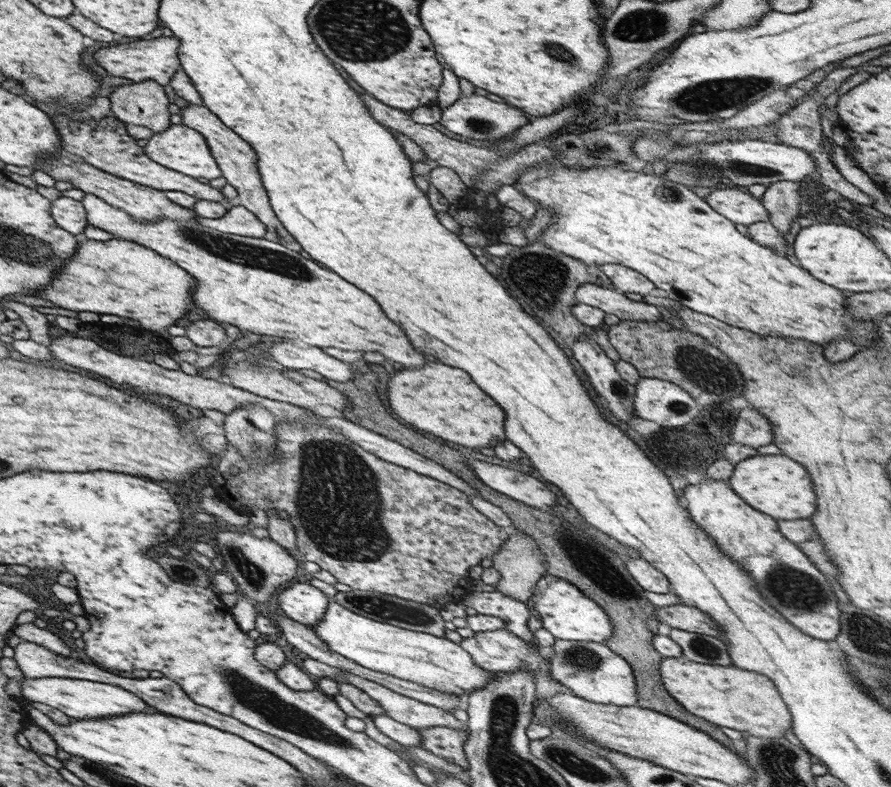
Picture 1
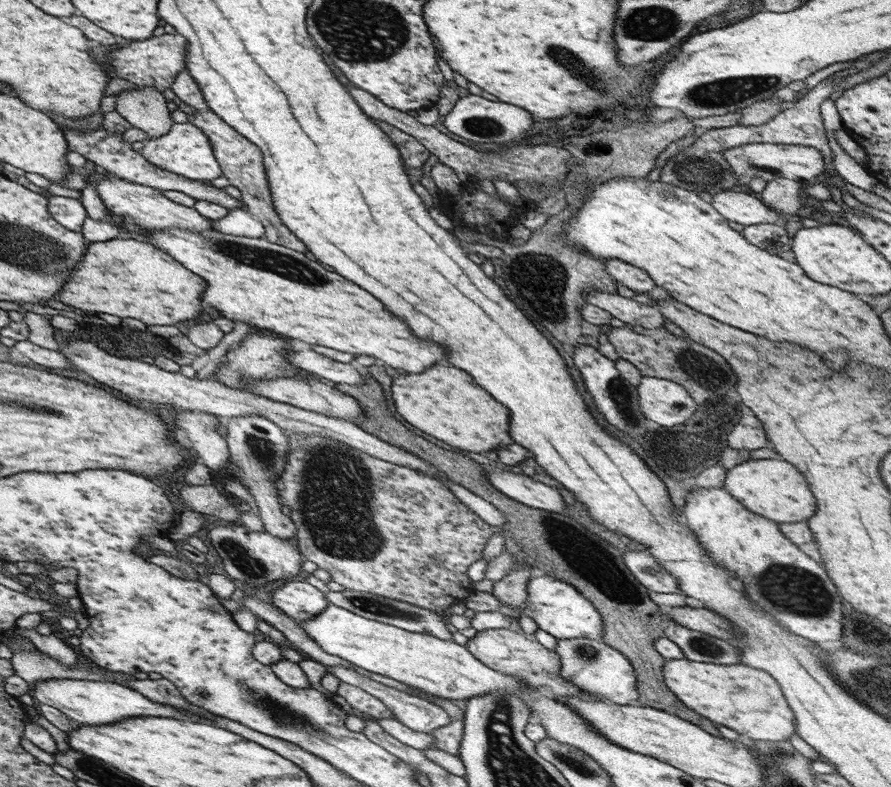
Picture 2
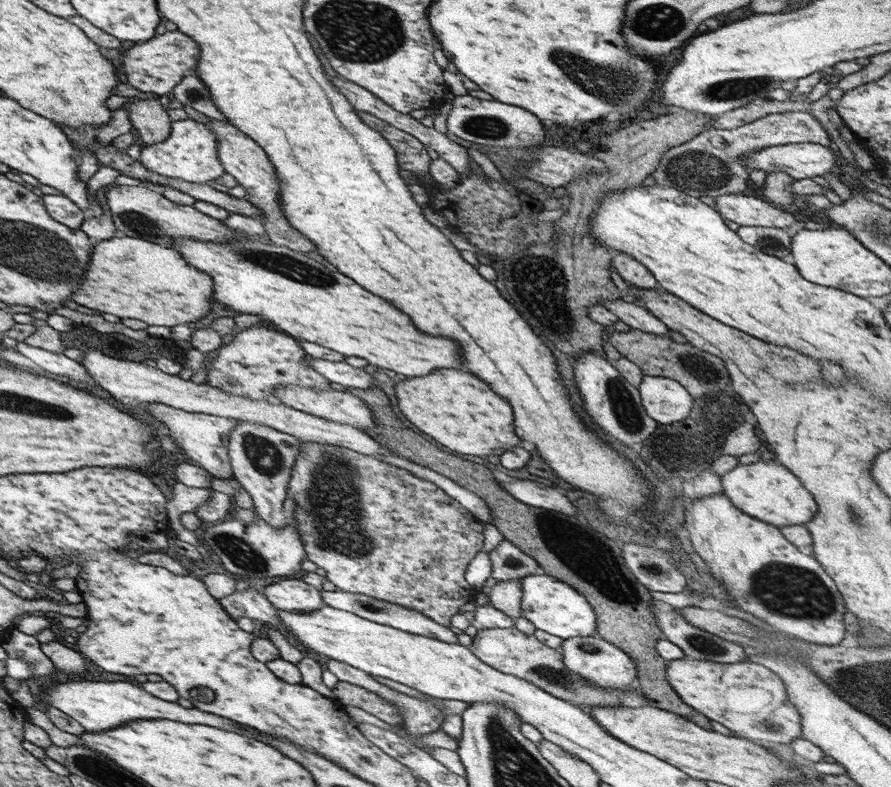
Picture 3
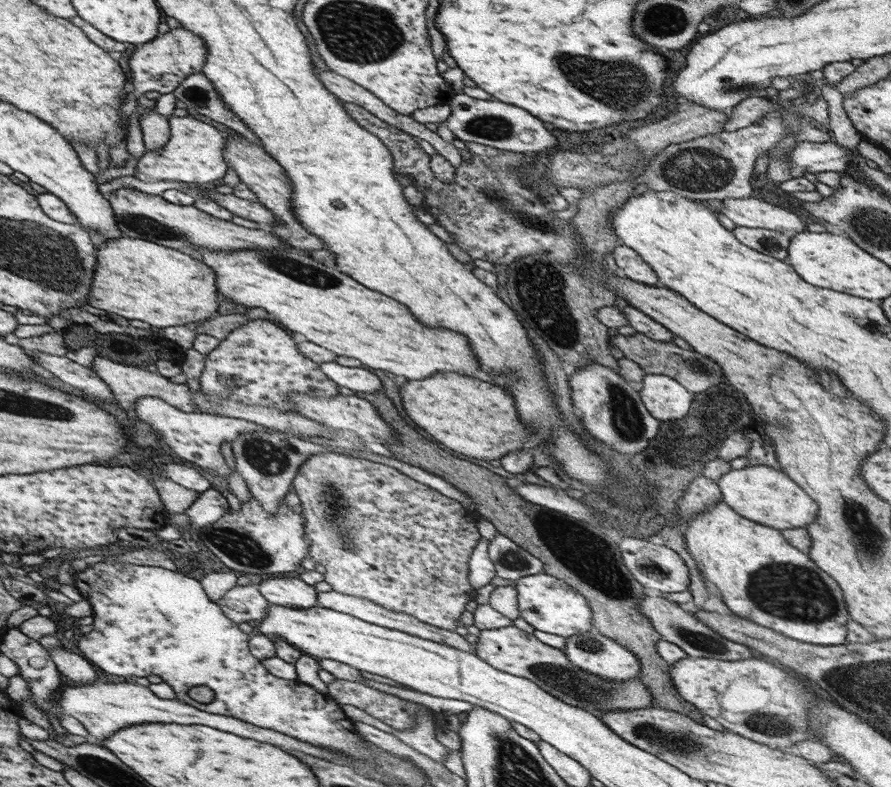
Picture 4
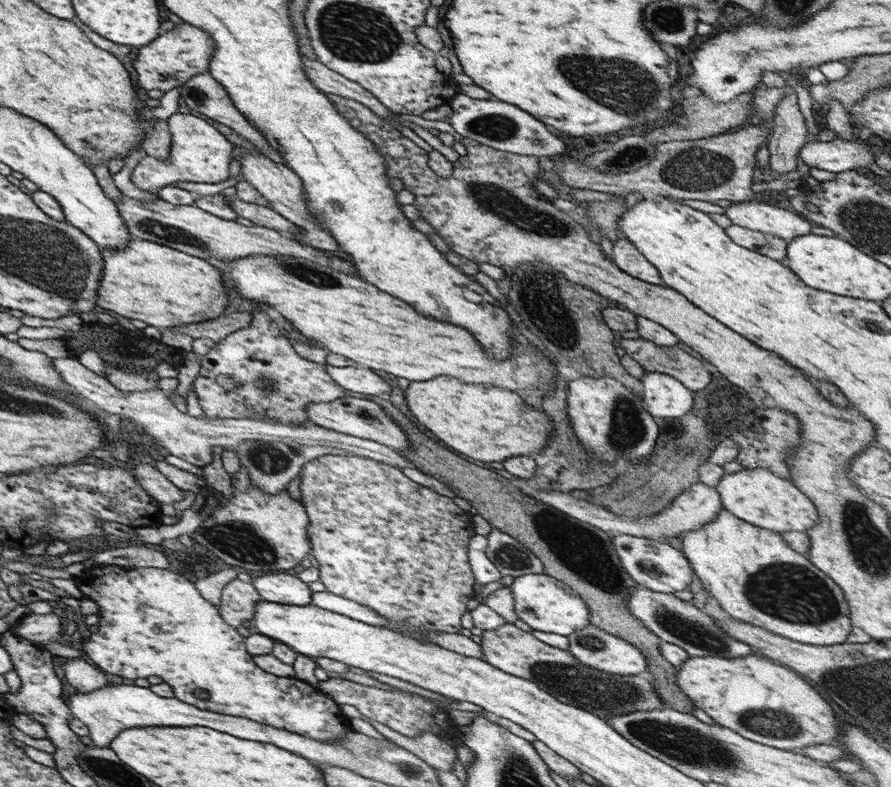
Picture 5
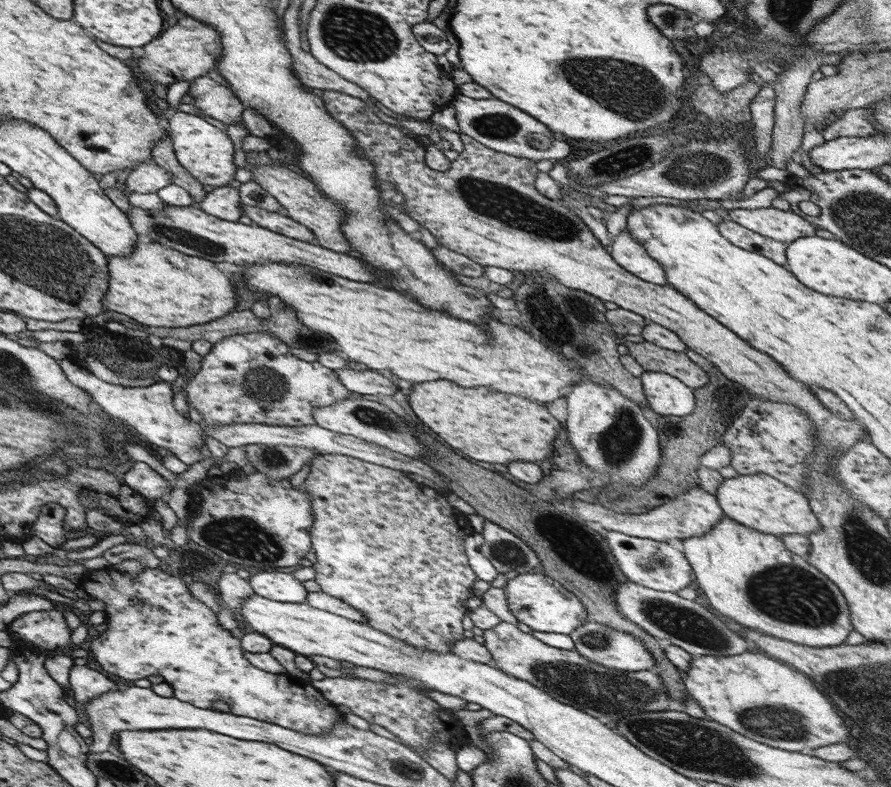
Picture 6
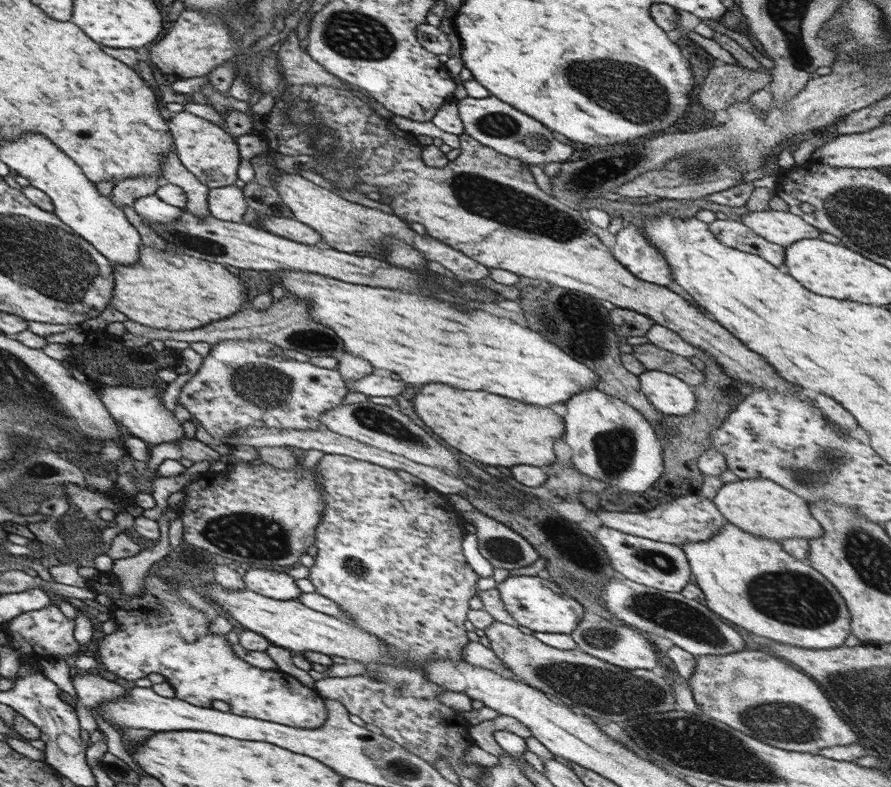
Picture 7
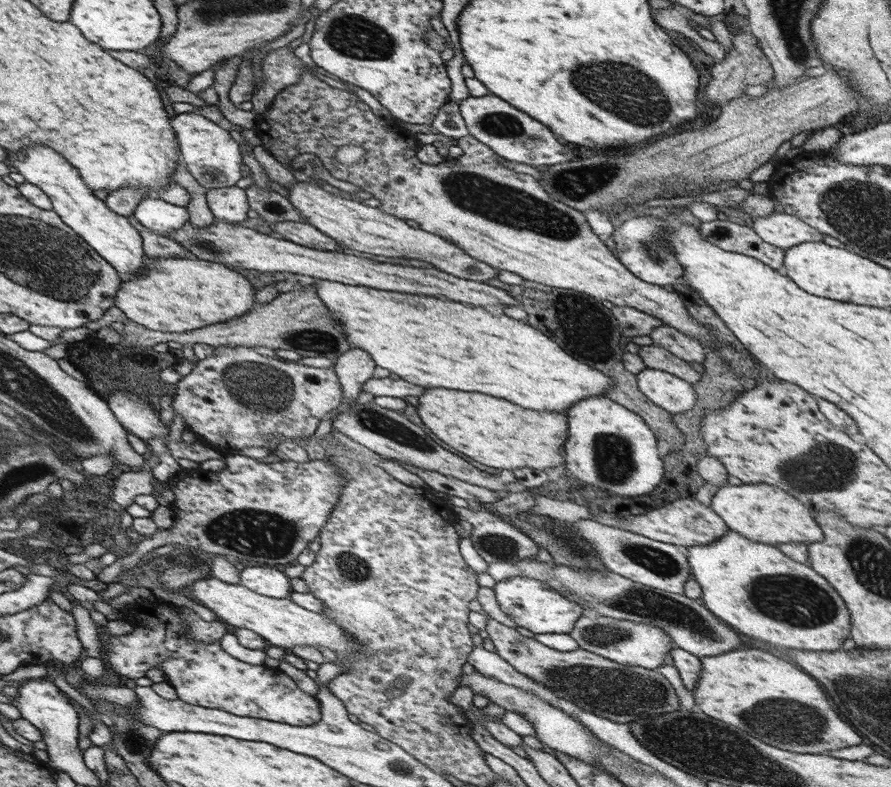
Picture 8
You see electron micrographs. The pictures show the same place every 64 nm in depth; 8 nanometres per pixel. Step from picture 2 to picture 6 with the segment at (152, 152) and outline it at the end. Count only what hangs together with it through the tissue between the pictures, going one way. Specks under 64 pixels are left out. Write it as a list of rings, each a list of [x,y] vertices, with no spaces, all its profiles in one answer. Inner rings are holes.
[[[178,110],[169,113],[166,132],[180,167],[196,178],[199,184],[222,187],[233,180],[233,174],[236,170],[233,165],[235,150],[225,132],[207,124],[199,116]],[[154,161],[144,162],[135,170],[131,170],[124,181],[124,190],[137,194],[155,193],[156,190],[167,186],[170,174],[167,174]]]

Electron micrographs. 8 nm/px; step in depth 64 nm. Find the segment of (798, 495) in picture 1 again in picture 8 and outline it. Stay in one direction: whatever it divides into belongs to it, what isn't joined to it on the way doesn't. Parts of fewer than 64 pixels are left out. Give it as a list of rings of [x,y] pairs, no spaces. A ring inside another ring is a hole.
[[[742,484],[718,487],[711,497],[710,509],[725,523],[728,530],[740,534],[747,540],[762,542],[771,546],[783,542],[819,542],[823,538],[822,530],[807,510],[790,494],[770,484]]]

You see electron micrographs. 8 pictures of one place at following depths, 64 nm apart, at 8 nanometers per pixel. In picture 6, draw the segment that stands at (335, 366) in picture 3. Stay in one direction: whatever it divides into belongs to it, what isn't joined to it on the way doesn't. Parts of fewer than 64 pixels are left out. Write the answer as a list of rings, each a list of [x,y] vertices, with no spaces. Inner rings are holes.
[[[343,368],[334,370],[334,373],[350,393],[391,397],[398,390],[395,382],[391,382],[391,379],[379,375],[377,371],[371,369],[355,371]]]

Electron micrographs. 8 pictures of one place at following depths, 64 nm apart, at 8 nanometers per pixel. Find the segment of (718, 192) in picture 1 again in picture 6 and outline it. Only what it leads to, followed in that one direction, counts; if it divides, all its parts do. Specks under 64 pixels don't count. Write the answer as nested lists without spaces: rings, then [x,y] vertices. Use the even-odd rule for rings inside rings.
[[[773,207],[744,209],[736,208],[728,210],[729,218],[747,228],[777,242],[789,243],[796,238],[813,236],[815,227],[806,221],[801,215]]]

